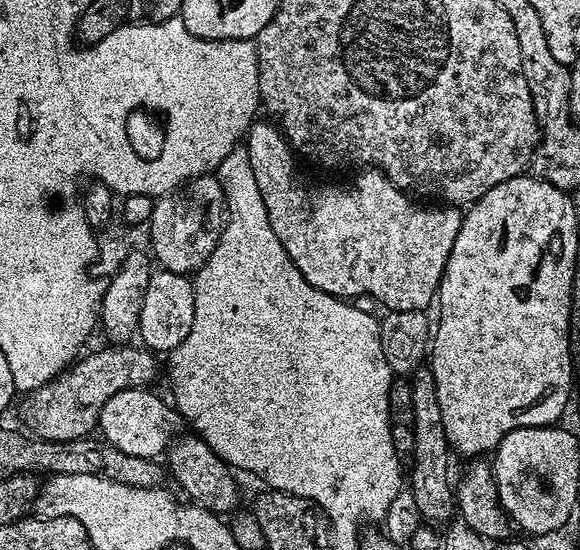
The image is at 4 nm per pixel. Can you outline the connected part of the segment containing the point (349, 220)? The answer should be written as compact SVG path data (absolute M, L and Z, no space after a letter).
M264 120L253 121L246 134L250 167L254 167L258 191L262 191L262 203L266 203L270 227L274 227L278 243L286 247L286 255L290 255L294 267L302 271L306 283L341 299L360 299L356 297L365 293L381 301L388 311L427 310L427 305L437 300L444 268L450 259L454 239L458 239L461 210L456 207L427 209L424 206L427 204L417 203L385 173L371 167L357 172L357 177L349 185L307 185L296 170L297 158L292 146L271 120Z

